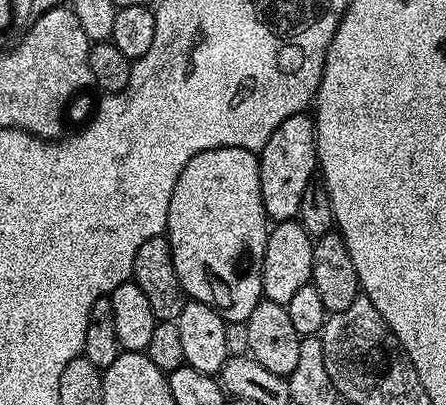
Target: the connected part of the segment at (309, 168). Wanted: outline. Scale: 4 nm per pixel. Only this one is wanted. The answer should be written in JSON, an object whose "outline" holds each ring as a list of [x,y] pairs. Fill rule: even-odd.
{"outline":[[[310,112],[289,115],[269,135],[269,143],[258,150],[259,178],[261,179],[261,199],[272,222],[293,221],[299,216],[301,195],[305,187],[312,184],[317,173],[315,160],[315,118]]]}

